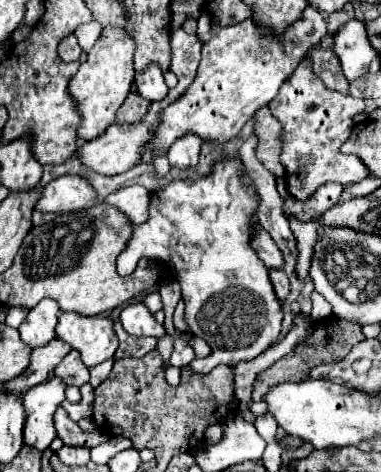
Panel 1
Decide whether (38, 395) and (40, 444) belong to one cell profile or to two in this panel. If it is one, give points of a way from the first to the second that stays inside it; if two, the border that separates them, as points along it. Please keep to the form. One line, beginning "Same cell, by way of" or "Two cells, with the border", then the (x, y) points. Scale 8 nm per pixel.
Same cell, by way of (37, 408), (42, 425)

